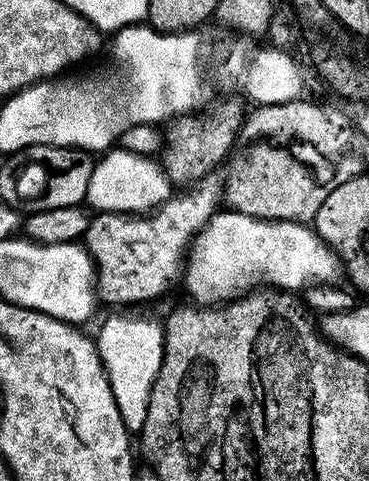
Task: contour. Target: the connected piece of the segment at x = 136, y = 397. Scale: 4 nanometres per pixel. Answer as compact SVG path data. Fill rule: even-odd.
M111 315L104 321L95 339L95 348L107 371L128 432L142 432L145 425L145 413L149 413L149 395L163 360L163 341L162 322L147 315Z

